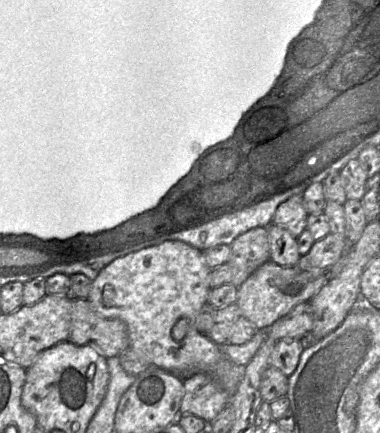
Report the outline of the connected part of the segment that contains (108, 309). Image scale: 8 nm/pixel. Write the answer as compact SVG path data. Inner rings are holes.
M164 242L111 262L92 281L87 299L102 317L124 322L129 348L146 356L151 366L182 379L206 373L225 392L234 395L246 366L231 362L219 345L195 328L197 314L207 303L211 290L211 270L203 251L183 242ZM180 319L188 320L188 330L181 341L175 341L171 332Z

